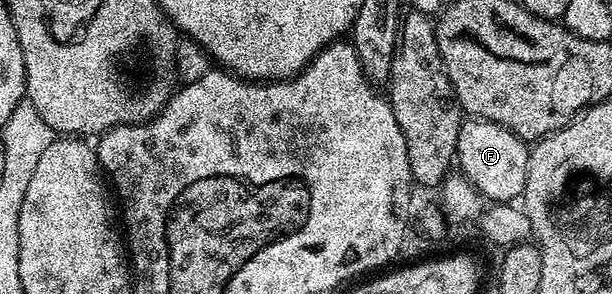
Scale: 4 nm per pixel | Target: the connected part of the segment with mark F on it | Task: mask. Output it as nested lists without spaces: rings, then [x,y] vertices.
[[[463,120],[458,136],[456,165],[461,176],[474,182],[475,189],[490,203],[514,203],[521,198],[528,179],[531,146],[495,121]]]

